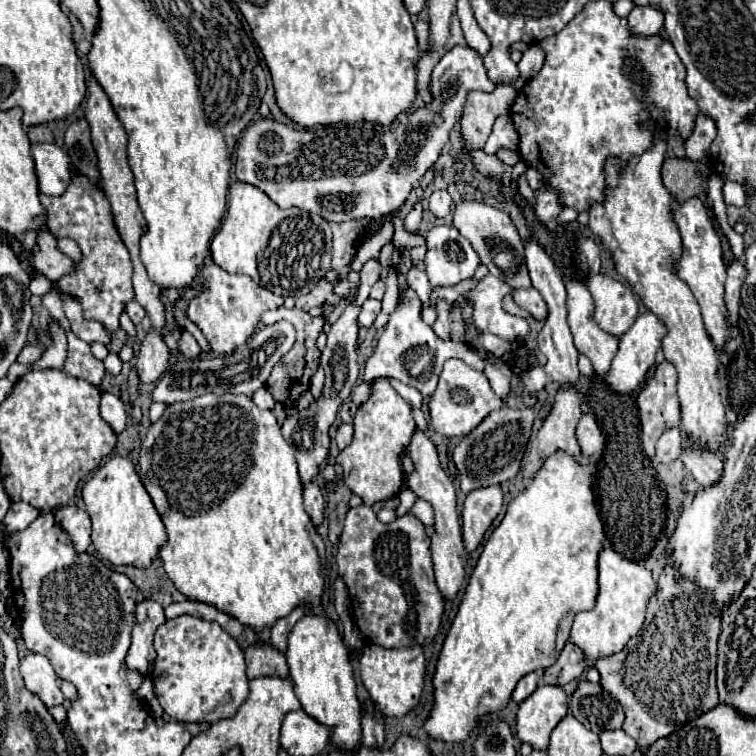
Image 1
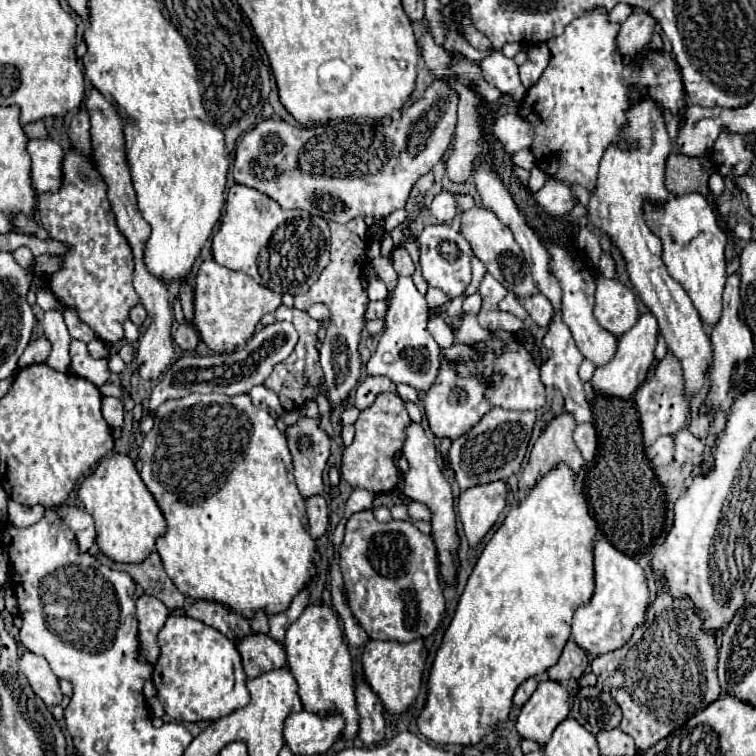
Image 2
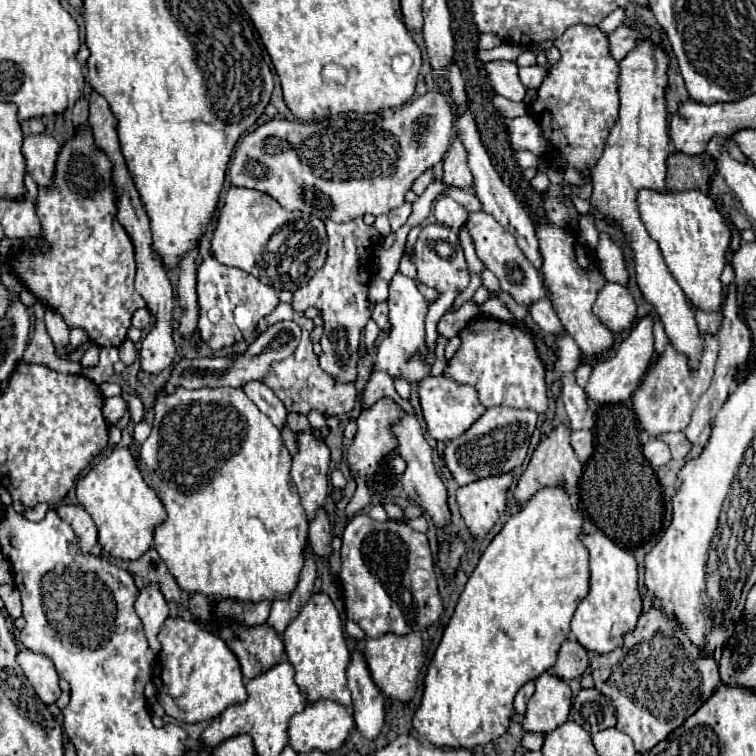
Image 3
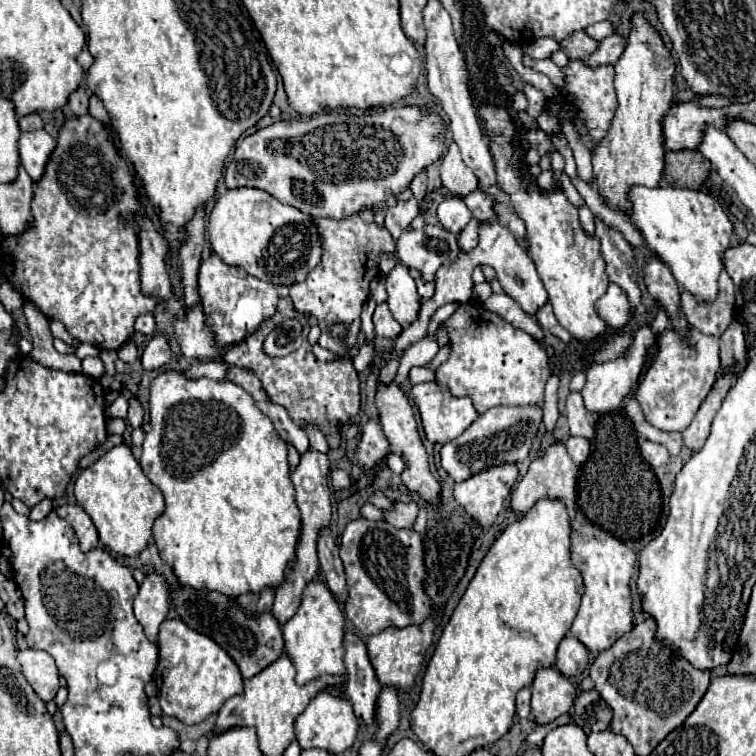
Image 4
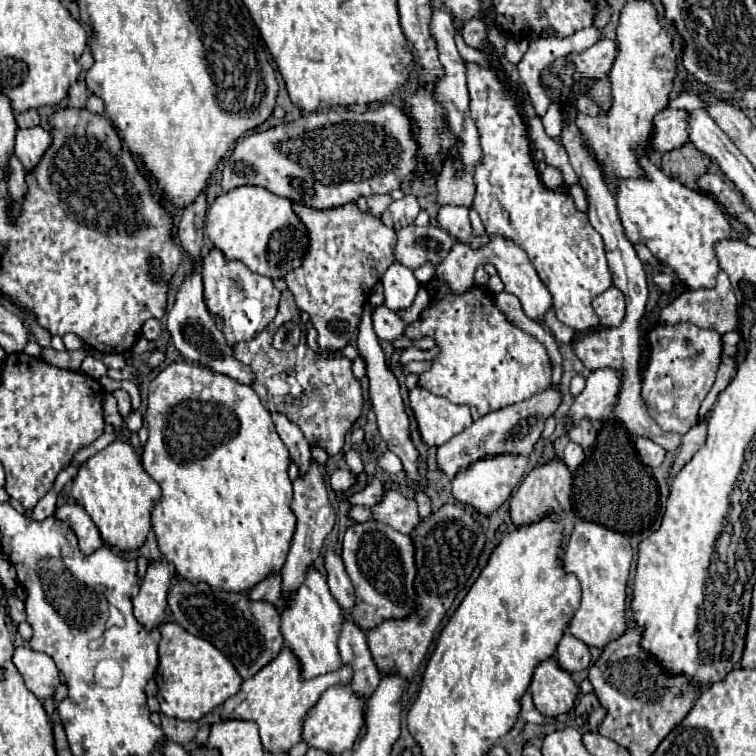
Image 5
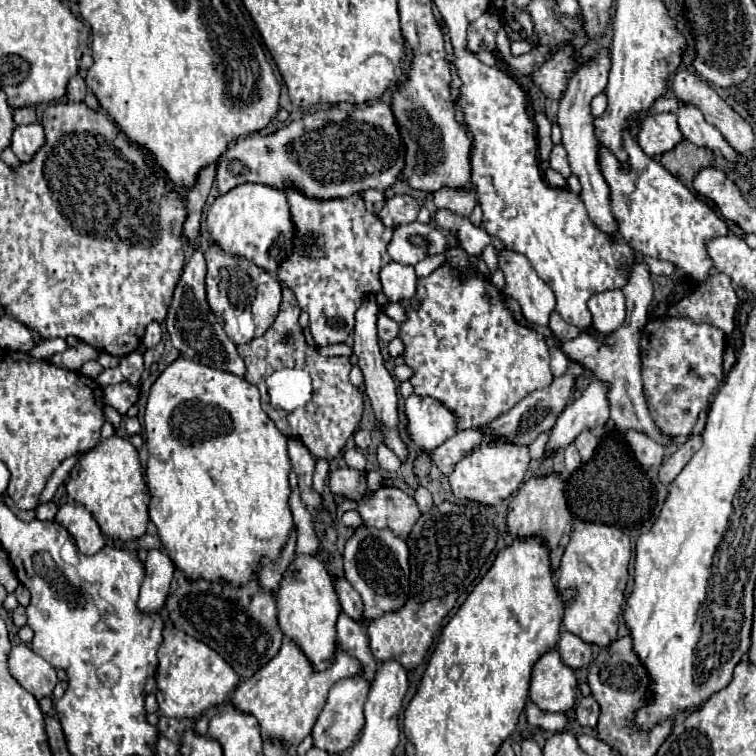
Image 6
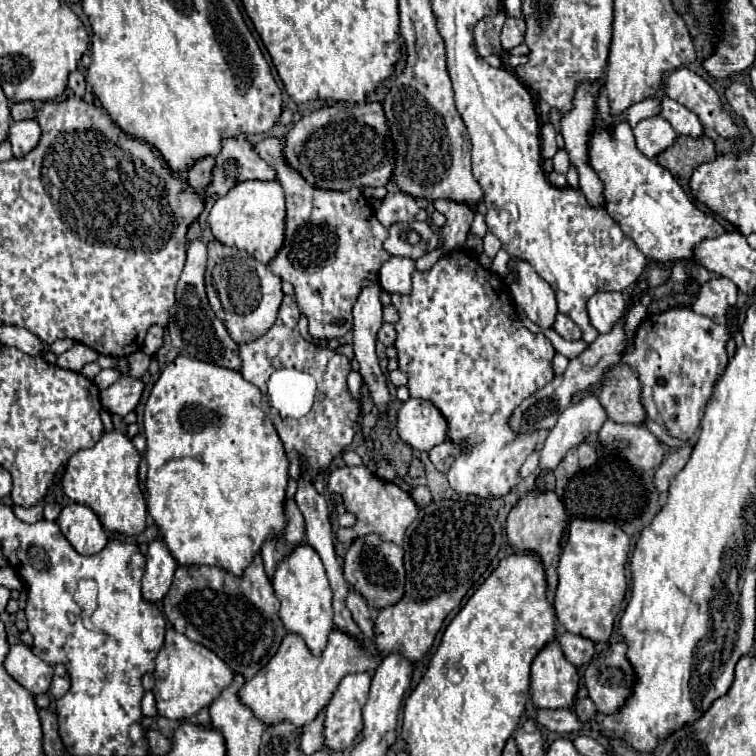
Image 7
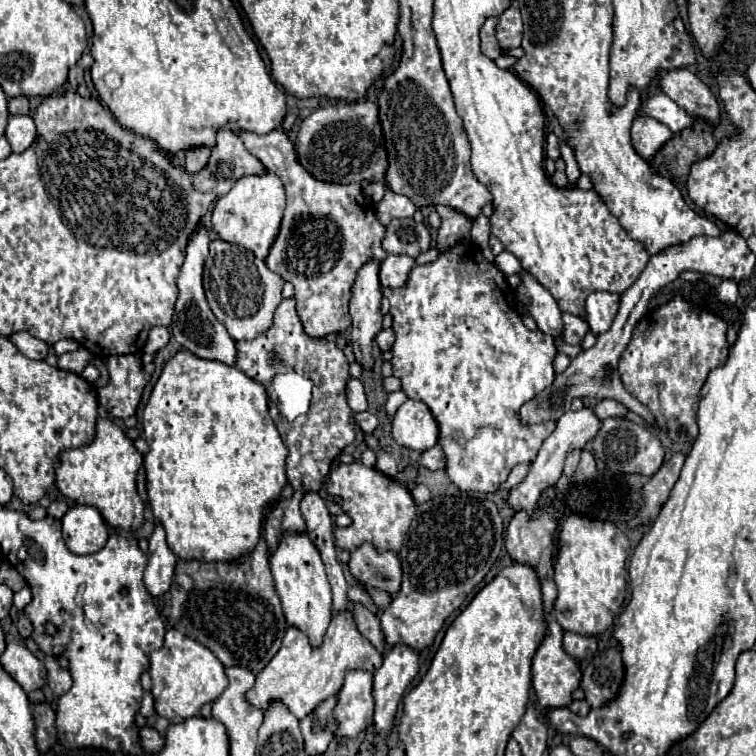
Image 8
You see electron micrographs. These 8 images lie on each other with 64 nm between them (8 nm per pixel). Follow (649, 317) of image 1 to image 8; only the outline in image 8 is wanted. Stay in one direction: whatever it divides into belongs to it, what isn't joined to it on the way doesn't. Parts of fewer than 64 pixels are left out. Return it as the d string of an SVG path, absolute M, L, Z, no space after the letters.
M584 406L580 410L568 410L568 412L564 412L556 420L554 432L544 440L544 444L542 444L542 448L540 448L540 452L538 452L538 456L536 456L536 460L534 460L534 464L532 464L526 480L522 484L518 484L516 488L510 490L508 504L514 510L528 510L528 512L532 512L532 508L536 508L536 504L538 504L538 498L540 498L542 490L546 490L550 484L556 484L556 480L560 478L566 456L572 450L576 450L576 448L584 448L584 444L596 436L596 432L600 430L600 426L602 426L602 420L588 406Z

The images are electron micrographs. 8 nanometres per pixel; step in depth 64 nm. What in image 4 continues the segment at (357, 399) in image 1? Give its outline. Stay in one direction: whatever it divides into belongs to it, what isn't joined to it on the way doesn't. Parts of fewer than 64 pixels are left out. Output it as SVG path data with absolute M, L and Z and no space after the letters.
M396 360L396 364L382 366L382 368L380 368L380 374L378 374L378 382L380 382L380 384L390 384L390 382L394 380L394 376L396 376L398 364L400 364L400 360Z

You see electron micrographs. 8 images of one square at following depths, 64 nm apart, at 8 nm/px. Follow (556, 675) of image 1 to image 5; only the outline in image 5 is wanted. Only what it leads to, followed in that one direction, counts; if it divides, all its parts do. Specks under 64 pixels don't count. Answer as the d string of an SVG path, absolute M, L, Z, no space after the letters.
M566 632L558 644L558 650L556 650L556 662L560 664L562 670L566 672L580 672L580 670L586 670L588 664L590 664L590 652L588 652L588 646L574 638L570 632Z

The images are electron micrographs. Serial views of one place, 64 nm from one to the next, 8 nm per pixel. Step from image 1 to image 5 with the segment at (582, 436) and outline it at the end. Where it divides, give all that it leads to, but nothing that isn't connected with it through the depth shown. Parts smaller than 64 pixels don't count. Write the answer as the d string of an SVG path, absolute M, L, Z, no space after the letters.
M570 440L570 442L568 442L568 446L566 446L566 450L564 450L564 460L566 460L568 468L576 470L576 468L582 464L584 456L586 456L584 448L582 448L580 444L576 444L576 442L572 442L572 440Z

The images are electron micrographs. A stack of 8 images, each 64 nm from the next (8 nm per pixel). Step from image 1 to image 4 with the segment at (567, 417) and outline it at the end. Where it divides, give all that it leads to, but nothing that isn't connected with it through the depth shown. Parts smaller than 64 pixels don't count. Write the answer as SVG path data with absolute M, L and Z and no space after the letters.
M554 442L550 444L542 454L538 454L536 460L532 460L528 472L524 474L524 478L518 482L518 486L512 492L512 510L518 514L528 512L528 508L532 508L532 504L540 498L560 498L566 502L568 510L570 510L570 518L574 518L574 500L576 500L576 476L578 476L578 466L572 462L566 446L562 442Z

